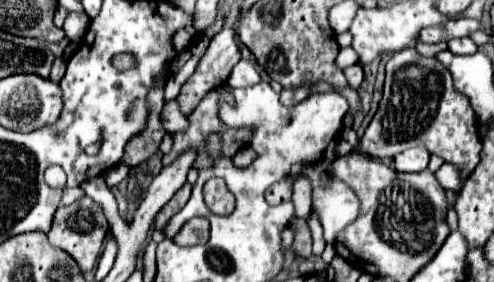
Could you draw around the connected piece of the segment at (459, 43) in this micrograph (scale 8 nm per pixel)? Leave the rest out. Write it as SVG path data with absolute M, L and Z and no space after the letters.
M454 38L448 42L448 50L452 50L454 54L472 54L478 50L478 46L472 38Z

